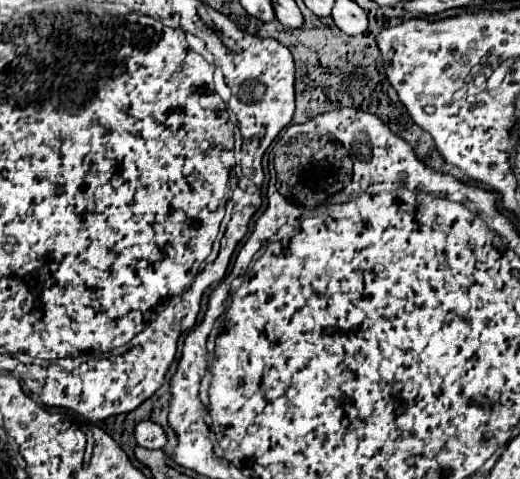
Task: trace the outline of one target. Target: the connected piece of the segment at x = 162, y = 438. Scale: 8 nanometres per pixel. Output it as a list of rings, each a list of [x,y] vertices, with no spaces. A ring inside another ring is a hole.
[[[140,421],[134,429],[136,443],[146,449],[162,449],[166,445],[166,435],[160,425],[152,421]]]

